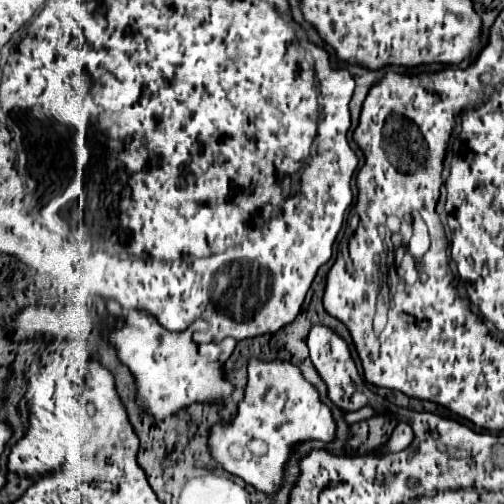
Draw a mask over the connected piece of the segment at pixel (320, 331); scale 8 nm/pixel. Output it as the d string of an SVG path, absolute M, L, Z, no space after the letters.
M317 325L311 329L311 333L307 337L307 345L311 351L311 361L317 369L317 373L321 375L321 379L325 381L327 397L333 405L337 405L345 413L347 411L359 411L361 407L367 407L367 405L371 405L377 411L383 409L383 399L365 387L365 381L361 379L361 375L355 367L355 361L351 359L347 343L337 333L333 333L329 327Z

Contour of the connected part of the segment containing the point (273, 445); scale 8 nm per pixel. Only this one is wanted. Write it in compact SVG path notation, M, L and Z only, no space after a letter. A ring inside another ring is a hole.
M251 359L247 379L245 397L239 403L235 421L219 423L213 427L209 436L209 449L212 458L225 471L241 477L243 481L251 481L257 491L277 493L283 482L285 461L289 457L287 447L299 441L307 441L309 437L331 441L331 437L335 435L335 423L329 407L319 401L315 387L303 379L301 371L295 365L287 361L263 363L259 359ZM251 441L261 441L265 445L265 453L255 455L249 447Z

